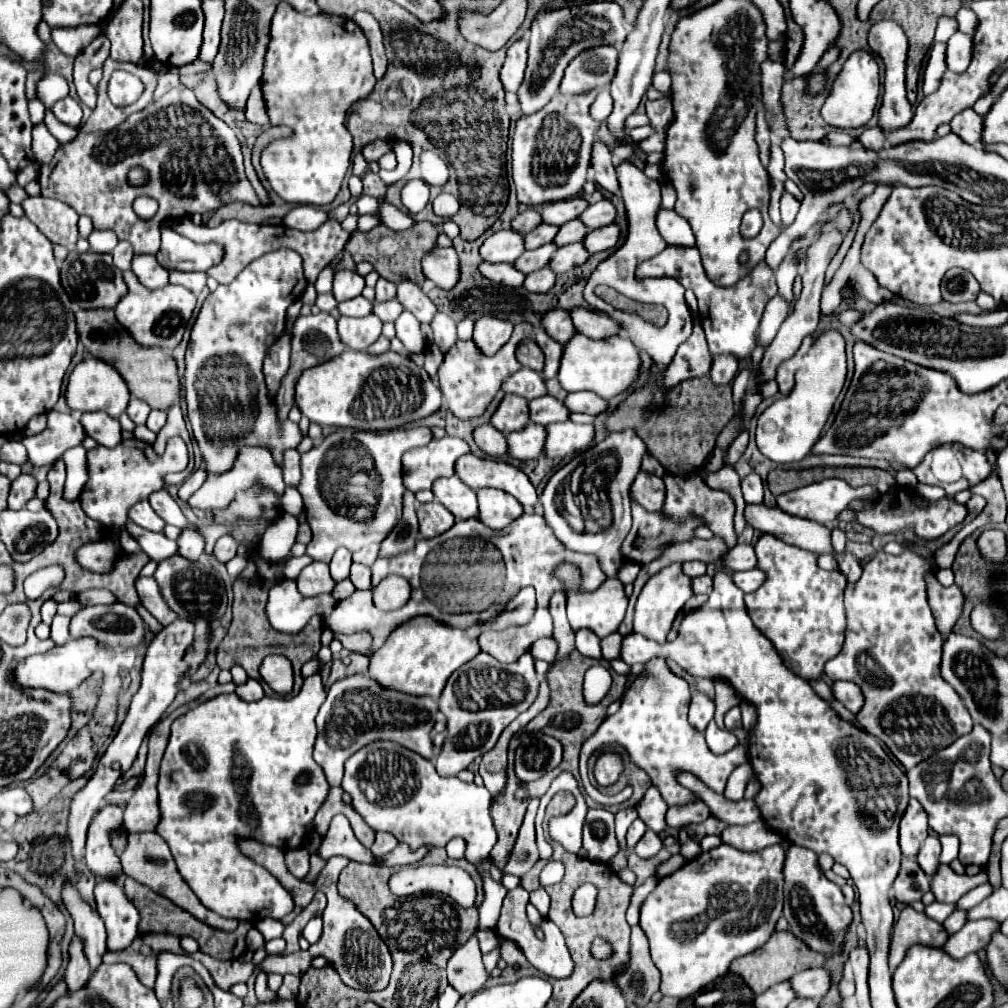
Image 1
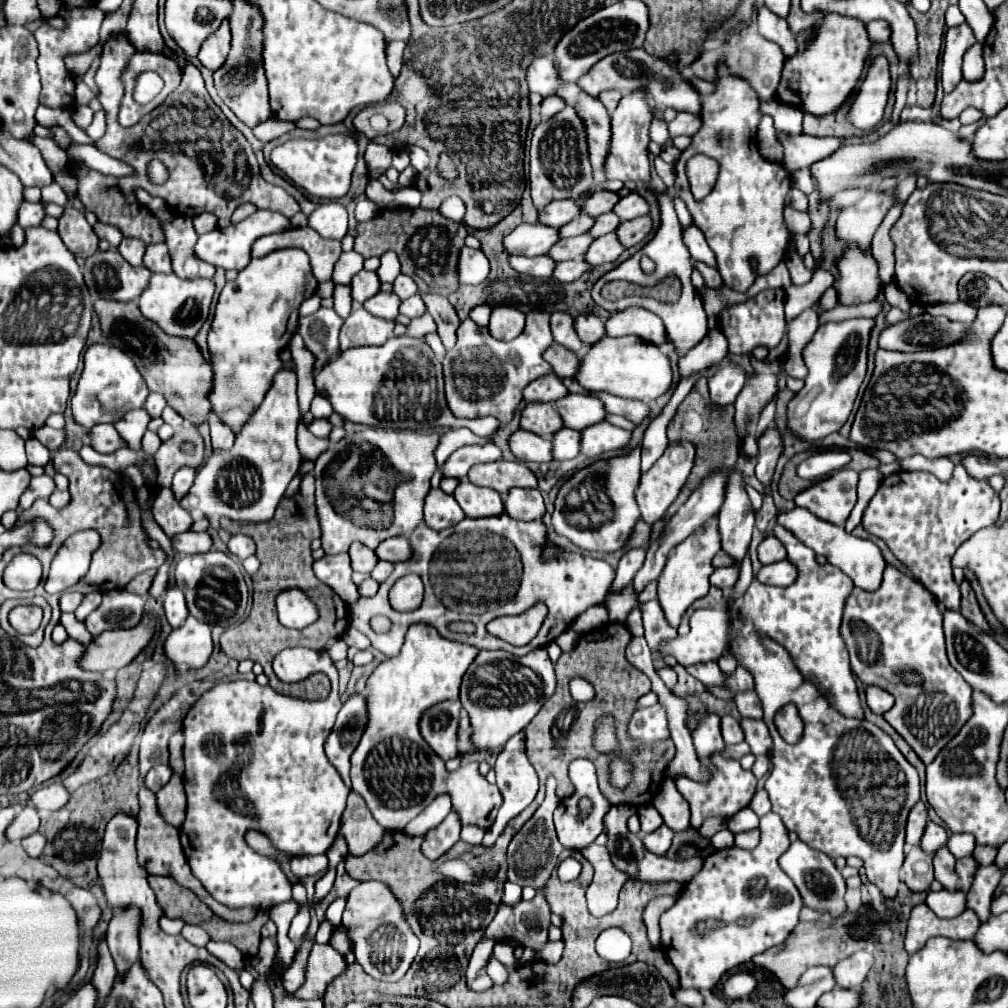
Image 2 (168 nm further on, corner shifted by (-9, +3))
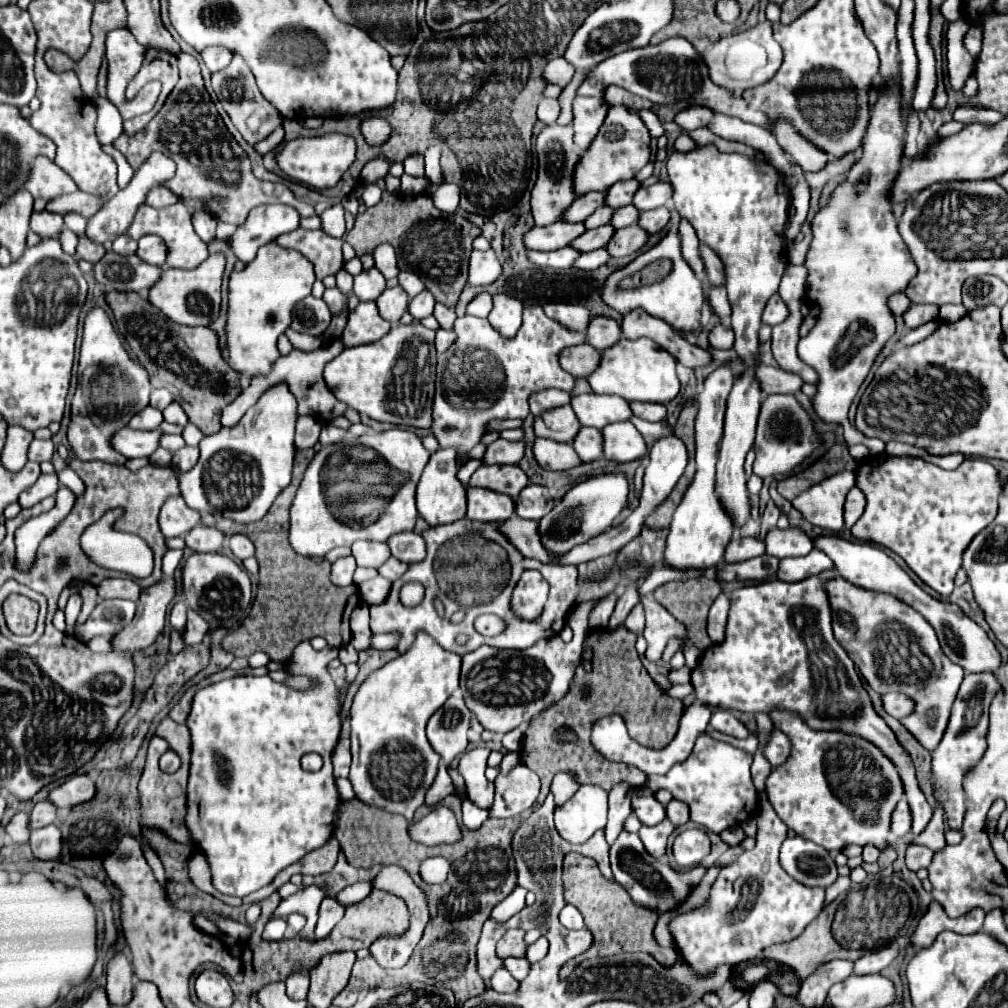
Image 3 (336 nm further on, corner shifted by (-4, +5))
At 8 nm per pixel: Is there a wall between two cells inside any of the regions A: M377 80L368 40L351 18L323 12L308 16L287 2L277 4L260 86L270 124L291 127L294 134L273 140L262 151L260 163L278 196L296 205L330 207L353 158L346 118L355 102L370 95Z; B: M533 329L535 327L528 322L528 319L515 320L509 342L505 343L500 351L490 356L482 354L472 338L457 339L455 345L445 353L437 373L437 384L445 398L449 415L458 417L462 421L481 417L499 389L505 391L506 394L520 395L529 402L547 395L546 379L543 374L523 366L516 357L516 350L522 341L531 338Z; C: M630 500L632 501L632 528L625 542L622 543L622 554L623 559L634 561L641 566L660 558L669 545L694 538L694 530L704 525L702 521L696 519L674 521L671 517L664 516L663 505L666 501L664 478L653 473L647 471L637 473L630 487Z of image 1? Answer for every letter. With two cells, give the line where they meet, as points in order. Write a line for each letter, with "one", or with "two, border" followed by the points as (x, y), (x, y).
A: one
B: two, border (524, 366), (514, 371), (501, 384), (502, 388)
C: two, border (632, 502), (638, 503), (645, 510), (662, 512)

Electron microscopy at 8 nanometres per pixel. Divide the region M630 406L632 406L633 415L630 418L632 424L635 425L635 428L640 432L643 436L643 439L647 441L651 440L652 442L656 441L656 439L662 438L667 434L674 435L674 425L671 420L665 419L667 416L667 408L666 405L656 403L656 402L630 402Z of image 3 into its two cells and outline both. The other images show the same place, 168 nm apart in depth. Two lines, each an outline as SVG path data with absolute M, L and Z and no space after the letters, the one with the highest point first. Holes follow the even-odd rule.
M630 402L633 415L649 422L664 422L667 416L666 405L656 402Z
M632 416L630 421L643 436L643 439L646 439L647 441L651 440L654 442L656 439L662 438L667 434L674 435L674 425L671 420L664 422L649 422L648 420Z

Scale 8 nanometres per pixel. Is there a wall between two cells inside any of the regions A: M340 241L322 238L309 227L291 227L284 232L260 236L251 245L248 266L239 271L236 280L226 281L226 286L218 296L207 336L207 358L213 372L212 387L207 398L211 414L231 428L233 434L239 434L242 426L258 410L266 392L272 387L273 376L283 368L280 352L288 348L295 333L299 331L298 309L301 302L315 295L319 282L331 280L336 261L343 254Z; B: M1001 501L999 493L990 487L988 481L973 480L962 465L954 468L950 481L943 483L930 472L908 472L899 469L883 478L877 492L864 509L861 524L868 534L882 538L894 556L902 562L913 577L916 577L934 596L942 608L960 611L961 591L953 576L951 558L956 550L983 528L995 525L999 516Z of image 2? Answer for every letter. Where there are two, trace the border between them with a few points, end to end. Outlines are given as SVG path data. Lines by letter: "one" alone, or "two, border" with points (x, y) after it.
A: two, border (251, 259), (266, 255), (275, 249), (299, 247), (308, 257), (311, 272), (318, 282)
B: one

